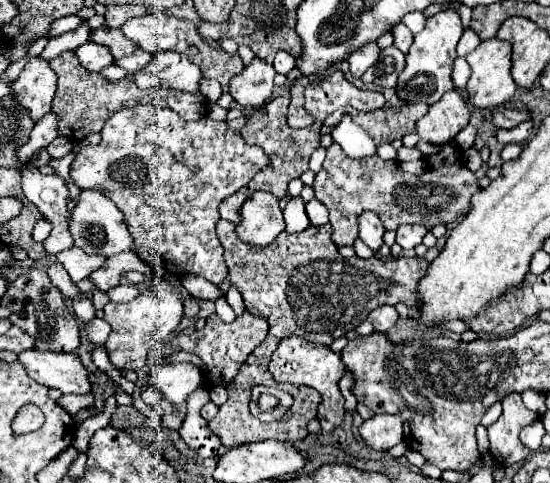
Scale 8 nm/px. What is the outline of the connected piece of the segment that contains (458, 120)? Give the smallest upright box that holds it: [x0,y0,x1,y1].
[417,91,469,145]

